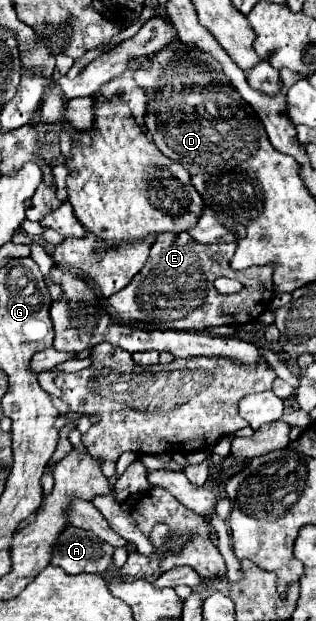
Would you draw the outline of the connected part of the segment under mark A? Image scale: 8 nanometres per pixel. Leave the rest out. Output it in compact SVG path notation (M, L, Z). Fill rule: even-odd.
M67 526L51 550L51 564L63 568L67 574L93 572L101 574L109 566L113 546L97 538L95 534Z

